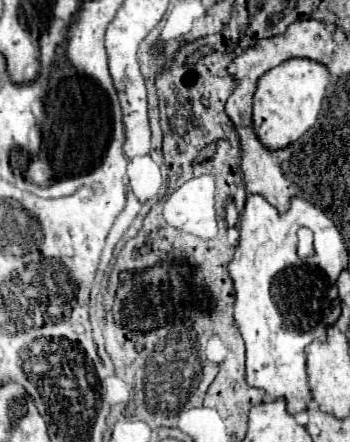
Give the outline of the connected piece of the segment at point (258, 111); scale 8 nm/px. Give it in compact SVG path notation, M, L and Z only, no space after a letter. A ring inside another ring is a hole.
M301 57L283 61L283 65L277 65L275 69L269 69L263 77L259 77L253 95L253 129L261 145L265 149L279 151L303 137L311 129L311 125L315 125L321 113L323 93L327 91L329 81L331 75L327 73L327 67L323 63Z

